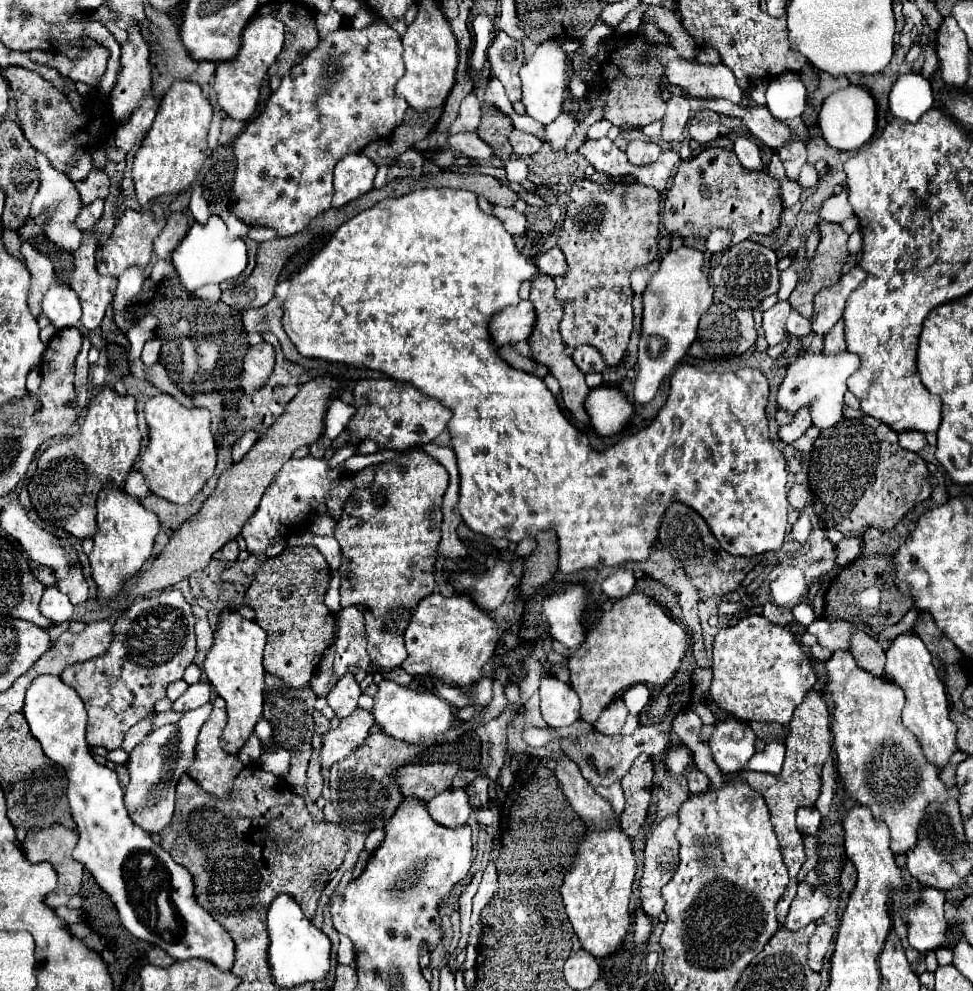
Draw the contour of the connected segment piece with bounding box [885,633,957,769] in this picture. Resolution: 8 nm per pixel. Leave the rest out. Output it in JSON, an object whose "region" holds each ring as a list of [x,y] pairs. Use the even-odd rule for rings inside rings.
{"region":[[[903,633],[893,639],[893,645],[887,651],[885,675],[905,691],[903,725],[917,735],[925,757],[931,763],[935,763],[939,769],[943,769],[951,753],[957,749],[955,723],[949,719],[949,703],[945,695],[945,685],[937,677],[931,653],[927,651],[927,647],[917,635]]]}

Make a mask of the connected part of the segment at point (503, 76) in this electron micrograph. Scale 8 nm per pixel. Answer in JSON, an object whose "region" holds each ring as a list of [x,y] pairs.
{"region":[[[499,31],[487,55],[489,55],[491,73],[503,83],[507,97],[511,101],[521,99],[521,79],[519,79],[519,69],[523,65],[521,41],[515,41],[507,33]]]}

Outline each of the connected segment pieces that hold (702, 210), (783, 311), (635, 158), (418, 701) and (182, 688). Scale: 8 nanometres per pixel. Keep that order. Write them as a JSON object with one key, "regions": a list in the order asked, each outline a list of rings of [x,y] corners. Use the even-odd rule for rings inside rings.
{"regions":[[[[709,147],[709,149],[701,151],[697,157],[689,159],[689,161],[681,161],[681,167],[673,179],[673,185],[665,197],[663,225],[667,227],[669,233],[675,231],[681,237],[703,237],[703,239],[707,239],[709,233],[717,227],[729,227],[729,229],[733,229],[733,245],[737,245],[737,243],[749,239],[749,235],[753,235],[753,233],[767,235],[779,227],[779,217],[781,217],[783,205],[779,201],[777,189],[779,189],[777,181],[771,181],[767,171],[749,173],[747,169],[741,167],[741,163],[733,151]]],[[[779,301],[777,305],[773,305],[771,309],[767,309],[763,313],[763,329],[765,329],[765,337],[767,337],[769,347],[773,347],[789,337],[787,329],[785,329],[789,313],[791,313],[789,301]]],[[[631,141],[627,147],[627,159],[633,165],[649,165],[661,155],[661,147],[653,141]]],[[[383,679],[379,683],[379,693],[375,697],[375,705],[373,705],[371,713],[383,733],[387,733],[389,737],[395,737],[399,741],[411,743],[411,745],[427,745],[427,743],[435,741],[437,735],[443,735],[449,731],[451,721],[453,721],[449,703],[443,701],[441,697],[437,697],[435,693],[413,691],[405,685],[397,685],[387,679]]],[[[179,679],[179,681],[175,681],[175,683],[171,683],[169,687],[167,687],[167,697],[171,699],[171,701],[175,701],[177,697],[181,697],[185,691],[187,691],[187,683],[183,681],[183,679]]]]}

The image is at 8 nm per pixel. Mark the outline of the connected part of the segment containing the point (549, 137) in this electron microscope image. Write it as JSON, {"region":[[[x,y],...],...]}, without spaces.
{"region":[[[561,113],[553,123],[545,125],[543,141],[547,141],[553,151],[561,151],[567,145],[567,139],[573,135],[575,129],[575,117],[571,113]]]}

